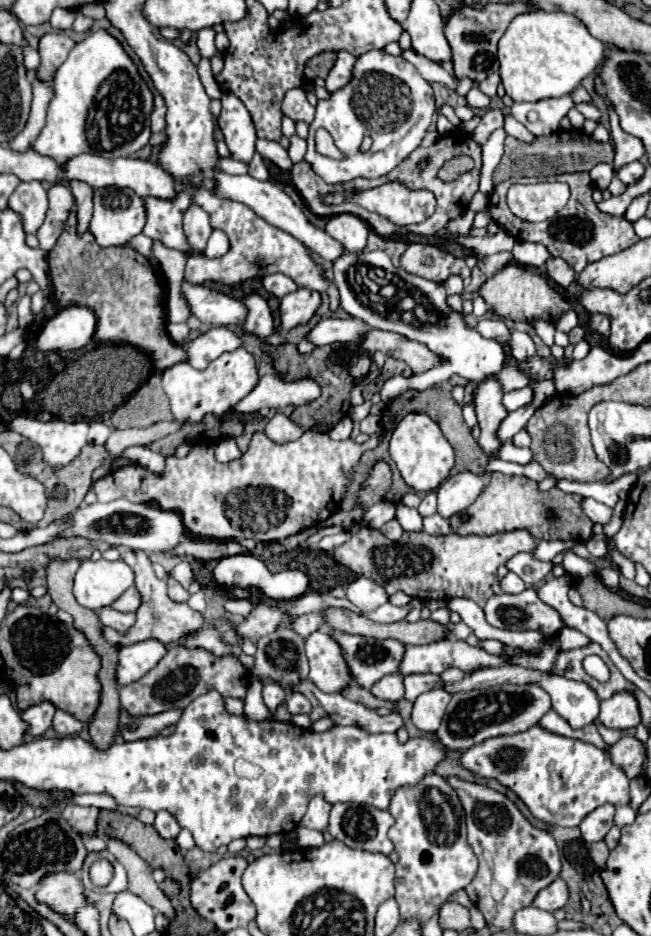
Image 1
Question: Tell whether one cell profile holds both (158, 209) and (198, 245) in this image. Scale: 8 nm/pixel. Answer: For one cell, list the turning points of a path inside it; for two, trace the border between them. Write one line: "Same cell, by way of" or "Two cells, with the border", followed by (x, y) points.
Two cells, with the border (193, 201), (184, 214), (183, 229), (194, 252)

